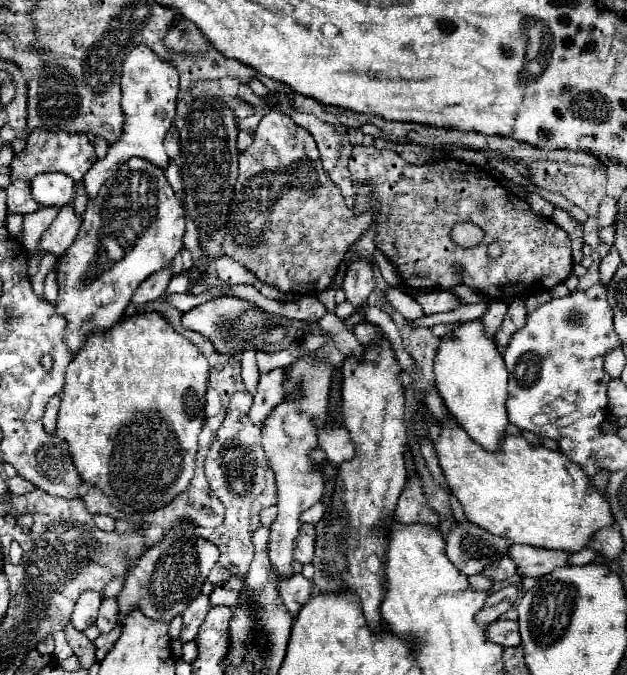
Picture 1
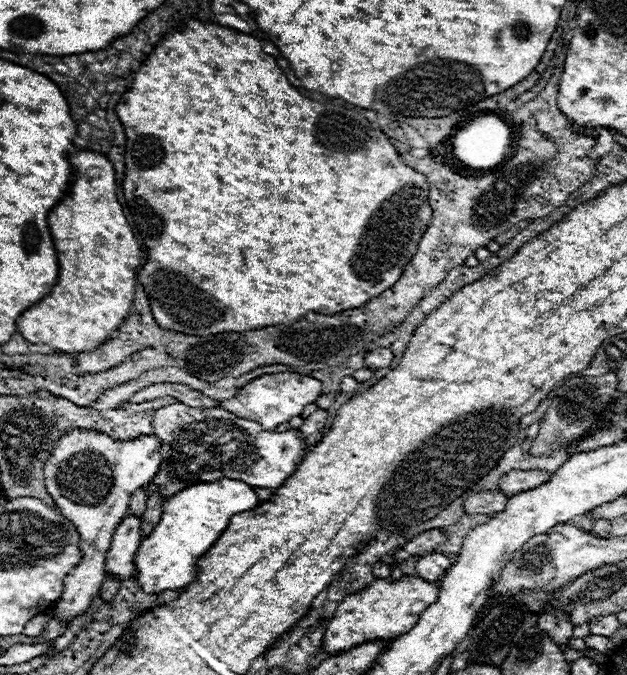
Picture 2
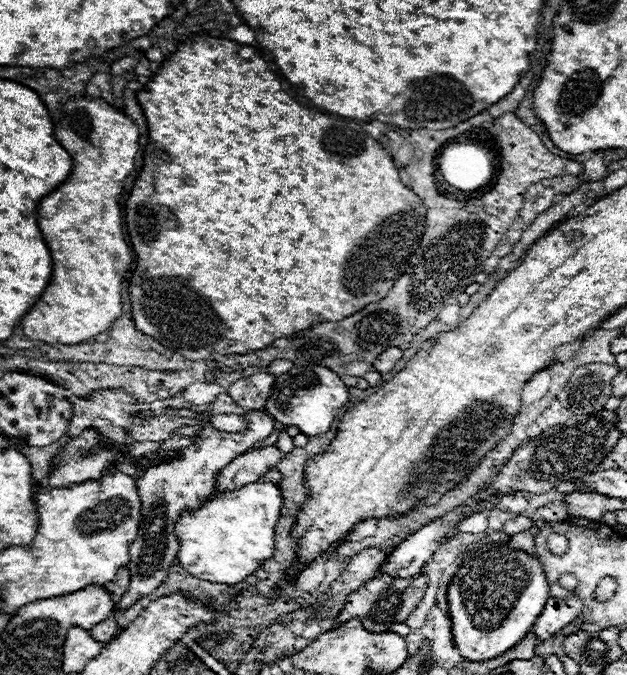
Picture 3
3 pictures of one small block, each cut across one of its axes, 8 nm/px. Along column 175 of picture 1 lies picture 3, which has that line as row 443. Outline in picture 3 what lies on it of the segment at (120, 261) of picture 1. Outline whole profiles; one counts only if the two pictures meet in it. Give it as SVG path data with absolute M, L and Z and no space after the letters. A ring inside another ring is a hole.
M248 410L242 418L246 422L246 432L220 432L208 422L202 424L202 430L194 436L198 438L194 444L182 448L174 460L148 466L136 480L138 496L142 500L142 524L138 538L130 544L130 588L118 600L118 608L132 606L140 596L154 592L166 580L168 568L176 564L176 554L180 548L180 542L174 536L174 526L180 512L186 508L198 508L194 502L202 502L216 490L218 472L236 456L252 450L260 440L266 440L274 430L272 418L260 410Z

